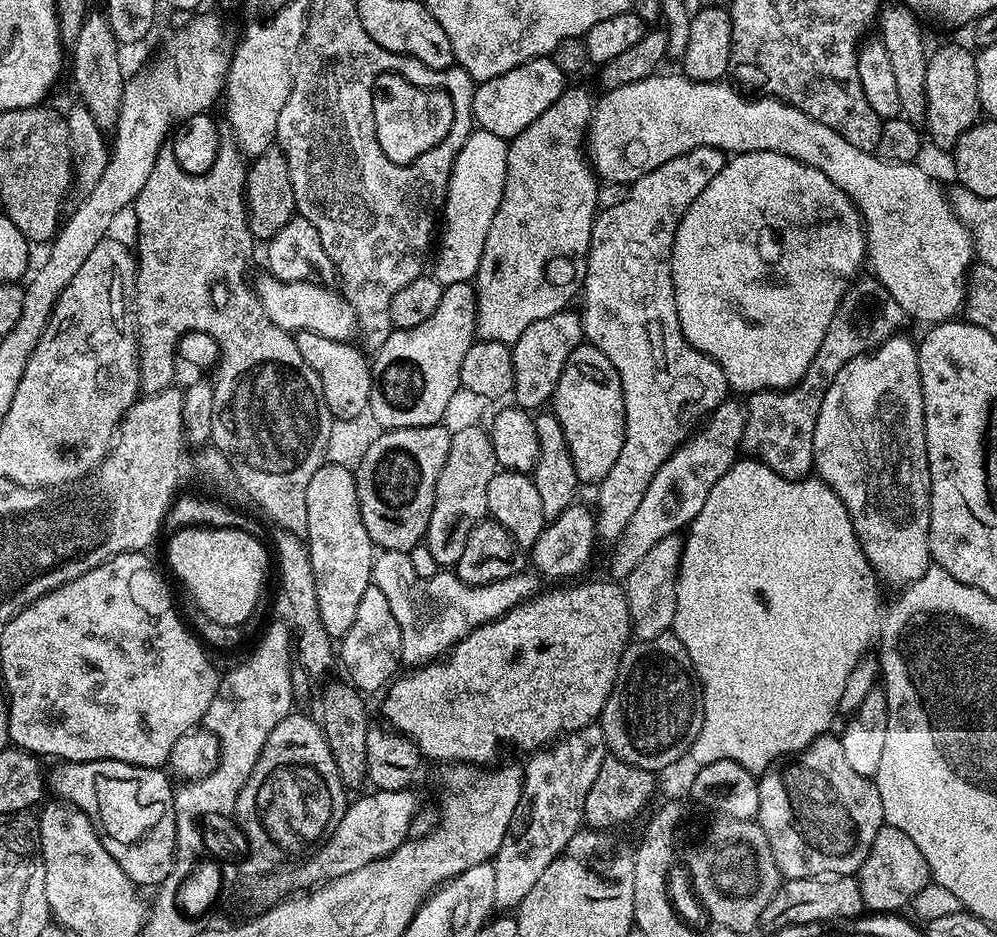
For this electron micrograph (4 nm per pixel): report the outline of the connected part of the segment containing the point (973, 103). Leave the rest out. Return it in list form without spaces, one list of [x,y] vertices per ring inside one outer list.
[[[948,44],[933,51],[926,66],[926,136],[940,148],[955,149],[958,138],[966,134],[981,119],[978,102],[978,70],[973,49],[960,44]]]

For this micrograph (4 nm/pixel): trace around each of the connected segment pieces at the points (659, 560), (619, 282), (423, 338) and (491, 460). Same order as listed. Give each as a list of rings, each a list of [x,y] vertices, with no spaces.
[[[679,535],[662,538],[662,542],[653,546],[642,557],[642,562],[630,570],[627,580],[623,581],[626,602],[630,606],[632,636],[636,640],[658,638],[671,629],[676,609],[676,579],[680,577],[680,555],[683,549],[684,542]]]
[[[695,148],[678,158],[670,158],[658,170],[650,170],[638,178],[627,189],[623,199],[607,205],[597,215],[592,227],[588,269],[582,289],[584,308],[582,319],[587,343],[594,345],[618,370],[624,395],[624,441],[618,458],[606,478],[595,489],[596,535],[601,541],[619,540],[626,522],[634,515],[634,510],[642,503],[642,494],[650,486],[650,478],[658,474],[658,466],[670,458],[677,448],[696,431],[698,425],[714,411],[729,395],[728,380],[722,370],[709,356],[694,350],[682,334],[678,322],[678,306],[674,302],[674,282],[672,281],[672,247],[674,234],[694,198],[710,186],[714,174],[722,170],[726,163],[725,153],[716,148]]]
[[[454,282],[447,285],[442,294],[442,302],[438,302],[438,310],[434,310],[434,314],[426,318],[426,322],[418,326],[395,329],[388,335],[386,342],[382,342],[382,346],[375,349],[374,359],[370,364],[372,369],[372,389],[368,403],[370,416],[373,416],[381,424],[379,427],[384,430],[421,428],[441,423],[456,392],[461,391],[462,358],[466,358],[466,350],[470,350],[476,339],[475,287],[469,282]]]
[[[468,424],[465,428],[452,432],[450,454],[446,454],[442,474],[436,483],[434,510],[430,514],[426,537],[430,554],[434,554],[434,562],[442,566],[455,566],[458,558],[462,558],[462,550],[466,550],[466,538],[470,530],[488,516],[486,490],[496,471],[498,465],[492,438],[485,429],[483,432],[478,425]]]

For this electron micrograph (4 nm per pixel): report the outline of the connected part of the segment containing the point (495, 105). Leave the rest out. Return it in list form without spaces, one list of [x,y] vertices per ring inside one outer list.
[[[547,56],[537,60],[528,60],[524,64],[514,66],[514,70],[506,70],[506,74],[498,74],[498,78],[490,78],[475,85],[472,94],[472,118],[479,127],[490,130],[490,134],[498,134],[504,140],[522,134],[534,118],[542,114],[549,106],[554,106],[566,87],[566,77],[558,66]]]

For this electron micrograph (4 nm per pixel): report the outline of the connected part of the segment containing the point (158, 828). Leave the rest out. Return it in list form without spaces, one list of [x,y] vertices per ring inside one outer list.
[[[87,760],[86,762],[60,762],[55,765],[56,769],[50,772],[50,788],[57,792],[61,801],[67,802],[74,808],[81,808],[87,816],[95,823],[99,833],[100,841],[106,846],[106,850],[110,854],[110,858],[114,858],[114,862],[118,862],[118,866],[122,866],[122,870],[132,883],[137,886],[143,884],[152,884],[151,886],[159,886],[165,878],[170,874],[172,863],[175,860],[175,836],[176,836],[176,797],[174,795],[174,784],[171,784],[163,775],[165,774],[159,768],[143,768],[142,766],[134,766],[126,762],[118,762],[117,760]]]

